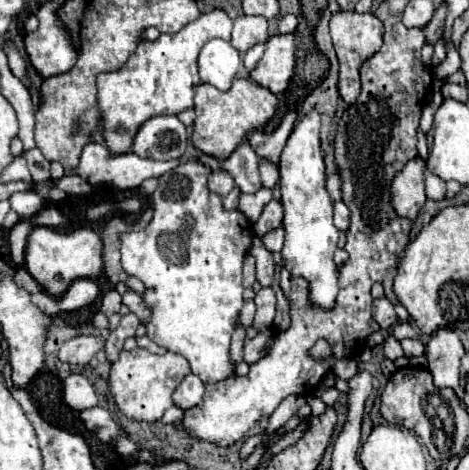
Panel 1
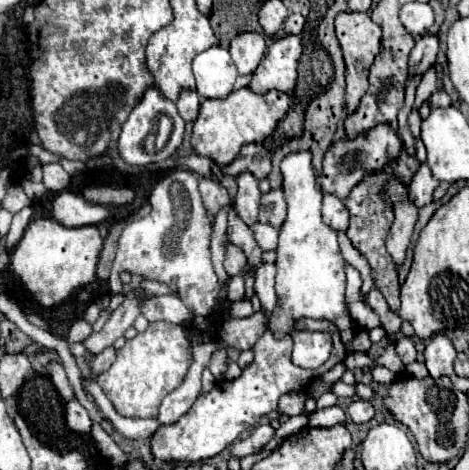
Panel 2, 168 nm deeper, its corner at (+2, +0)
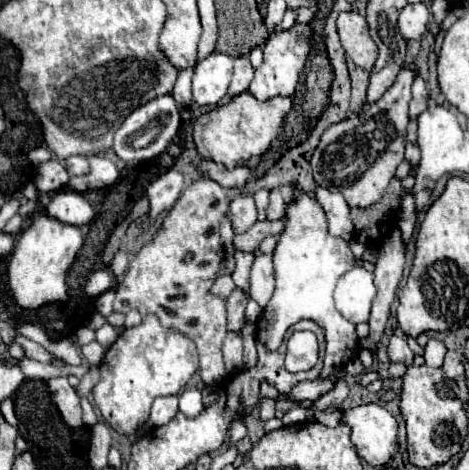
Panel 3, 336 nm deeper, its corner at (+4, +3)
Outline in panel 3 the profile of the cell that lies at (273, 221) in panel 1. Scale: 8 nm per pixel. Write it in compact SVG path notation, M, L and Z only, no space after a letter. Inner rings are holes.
M272 189L270 191L270 203L266 207L266 219L268 221L276 221L276 219L282 219L284 217L284 211L286 211L286 203L280 195L280 189Z

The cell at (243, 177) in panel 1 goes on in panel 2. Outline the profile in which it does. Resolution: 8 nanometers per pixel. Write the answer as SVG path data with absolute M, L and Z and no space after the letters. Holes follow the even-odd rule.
M240 174L236 182L238 182L238 194L234 208L248 226L254 226L258 222L258 206L262 196L258 190L258 180L252 174Z

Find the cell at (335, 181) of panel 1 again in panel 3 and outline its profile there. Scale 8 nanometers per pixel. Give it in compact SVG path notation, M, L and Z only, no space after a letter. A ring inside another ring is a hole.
M404 67L398 81L374 105L364 105L362 113L358 113L354 119L340 121L338 125L326 129L312 155L312 171L318 185L342 193L350 207L366 207L382 199L382 193L394 177L396 167L404 159L408 103L412 99L410 87L416 77L418 69Z

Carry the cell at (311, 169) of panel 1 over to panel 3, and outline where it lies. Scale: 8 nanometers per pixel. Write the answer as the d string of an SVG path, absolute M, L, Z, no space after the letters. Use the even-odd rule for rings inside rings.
M294 189L294 201L286 207L286 227L280 233L278 245L274 249L274 269L276 269L276 291L258 321L258 341L262 341L270 351L274 351L290 325L312 319L326 329L326 357L322 375L330 375L334 369L344 367L358 349L358 335L354 323L342 319L334 307L334 287L338 277L354 267L354 255L348 243L340 237L328 233L326 217L316 197Z

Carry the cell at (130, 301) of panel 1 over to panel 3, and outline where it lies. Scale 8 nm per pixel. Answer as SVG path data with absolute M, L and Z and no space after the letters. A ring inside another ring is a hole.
M222 275L222 277L218 277L218 279L214 281L210 293L226 299L226 297L232 293L232 289L234 289L234 281L232 281L232 277L230 277L230 275Z

